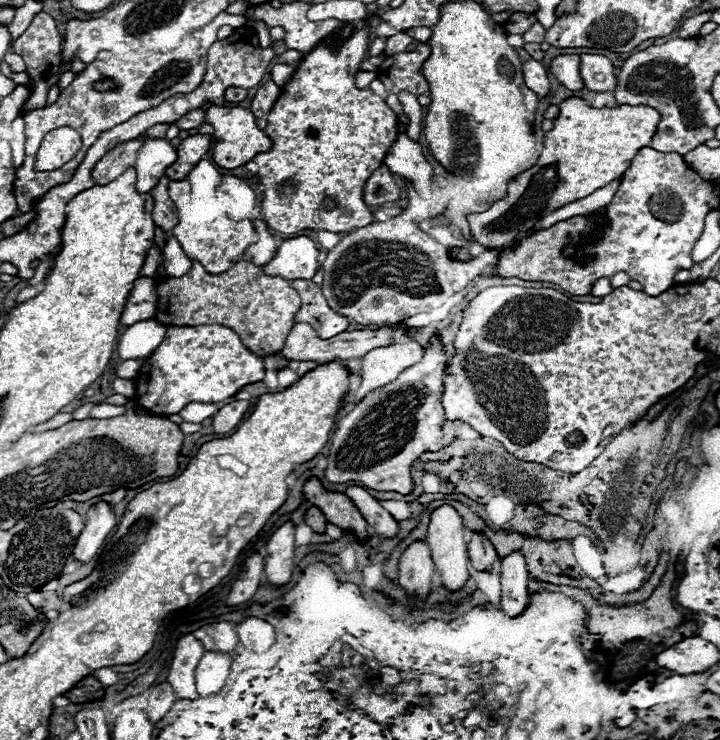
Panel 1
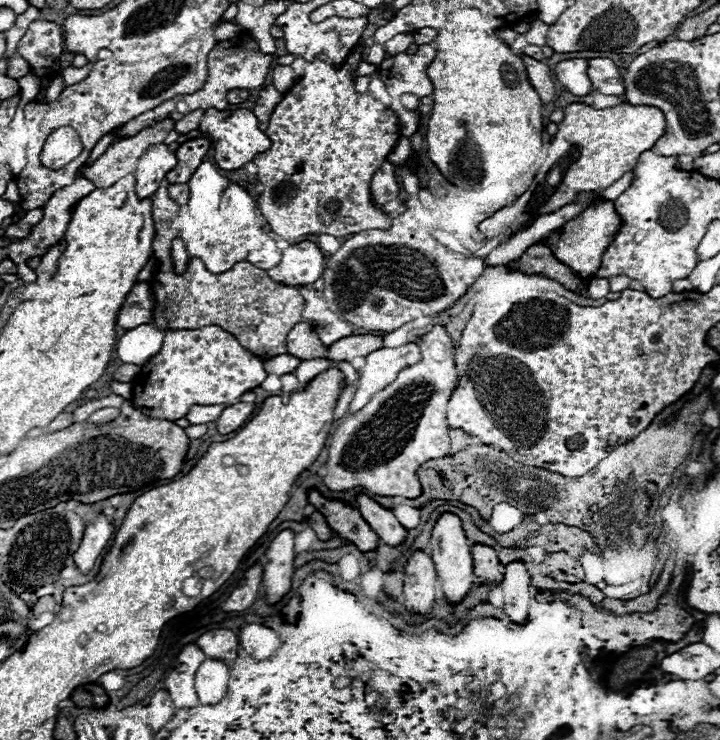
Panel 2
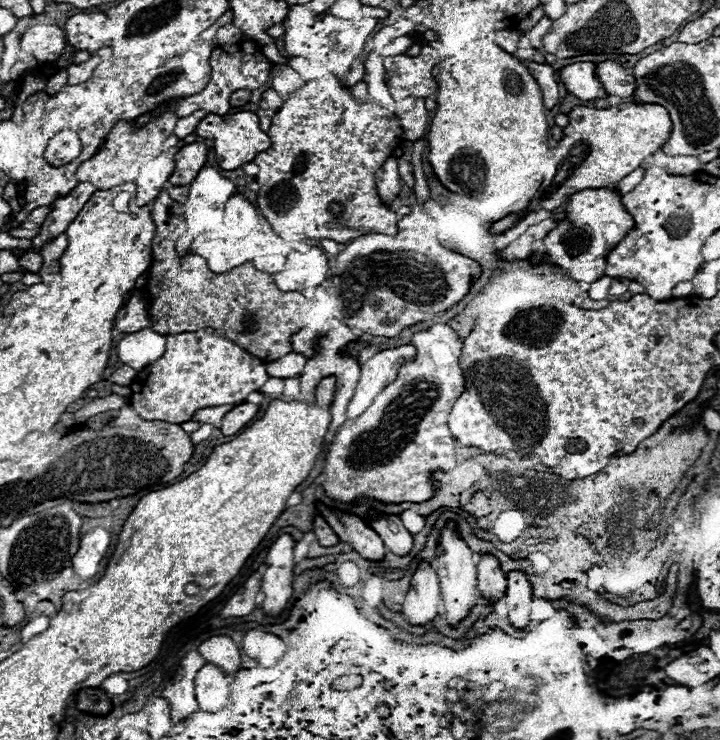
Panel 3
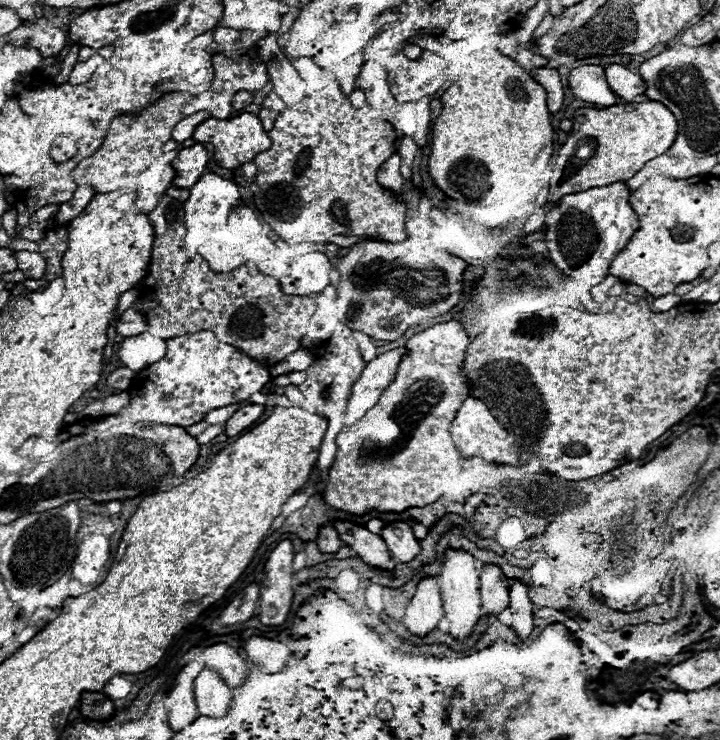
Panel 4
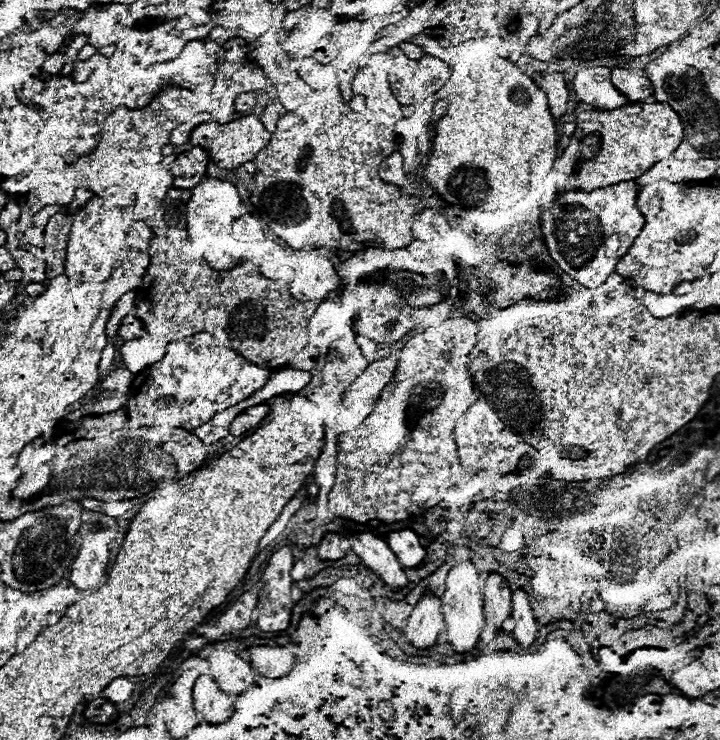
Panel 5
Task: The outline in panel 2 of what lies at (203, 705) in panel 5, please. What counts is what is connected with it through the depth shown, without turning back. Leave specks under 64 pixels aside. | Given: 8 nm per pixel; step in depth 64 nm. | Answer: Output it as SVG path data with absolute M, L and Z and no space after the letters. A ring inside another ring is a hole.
M206 658L196 670L196 694L200 704L216 704L226 694L230 666L216 658Z

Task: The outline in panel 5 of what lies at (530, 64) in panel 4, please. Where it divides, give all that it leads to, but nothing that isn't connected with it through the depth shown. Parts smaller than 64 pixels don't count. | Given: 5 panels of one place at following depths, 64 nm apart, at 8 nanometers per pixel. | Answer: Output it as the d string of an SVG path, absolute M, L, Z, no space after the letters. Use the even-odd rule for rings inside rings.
M522 54L522 56L516 60L516 64L518 64L518 68L520 68L524 74L528 74L528 76L532 76L532 72L536 72L536 70L546 70L548 68L548 64L544 64L542 60L534 60L534 58L526 56L526 54Z

